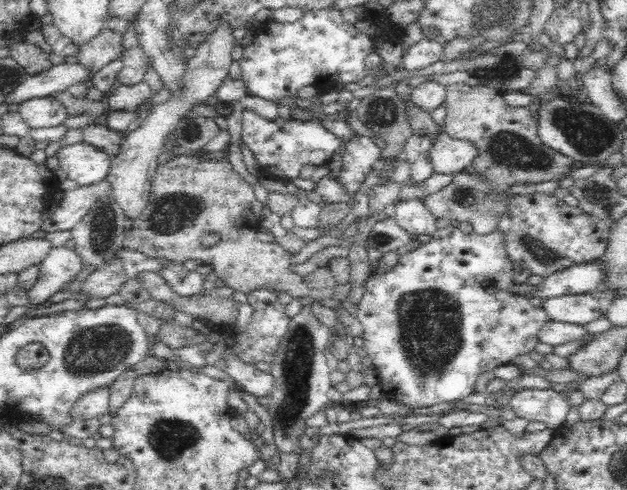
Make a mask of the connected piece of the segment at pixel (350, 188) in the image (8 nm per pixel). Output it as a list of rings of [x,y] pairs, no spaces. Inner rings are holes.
[[[353,132],[344,153],[344,167],[339,179],[348,193],[358,191],[372,164],[381,158],[381,148],[374,136]]]

